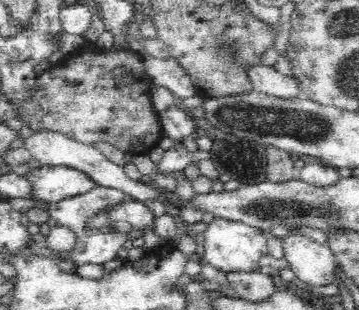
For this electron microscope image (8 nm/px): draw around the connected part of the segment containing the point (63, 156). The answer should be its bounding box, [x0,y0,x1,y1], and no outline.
[23,129,164,202]

